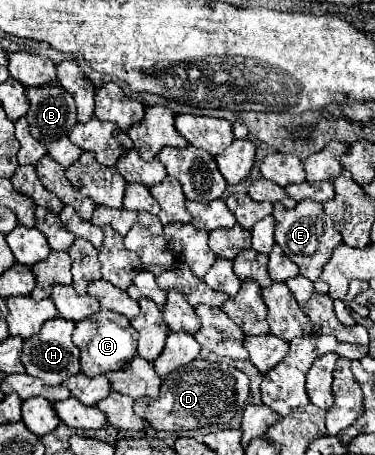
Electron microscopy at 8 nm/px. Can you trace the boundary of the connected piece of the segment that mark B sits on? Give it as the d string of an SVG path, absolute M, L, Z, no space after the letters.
M42 85L42 87L26 89L26 97L30 101L30 109L26 113L26 119L30 123L32 135L46 145L48 155L56 163L60 163L64 169L70 167L80 157L80 149L74 147L72 141L68 139L70 129L76 125L76 107L74 107L72 95L66 89L62 89L60 85Z

